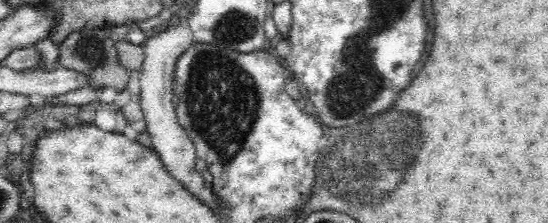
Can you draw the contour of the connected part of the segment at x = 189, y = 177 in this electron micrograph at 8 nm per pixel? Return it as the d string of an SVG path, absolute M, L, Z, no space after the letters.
M184 16L180 18L176 27L164 31L162 34L147 39L144 45L145 58L143 61L141 84L141 109L146 120L147 132L152 140L151 149L158 154L166 169L178 179L190 193L198 199L208 199L214 207L215 197L211 187L202 184L201 173L195 168L197 153L194 144L187 133L178 123L174 103L171 95L171 82L174 81L175 62L192 46L192 34L188 30Z

